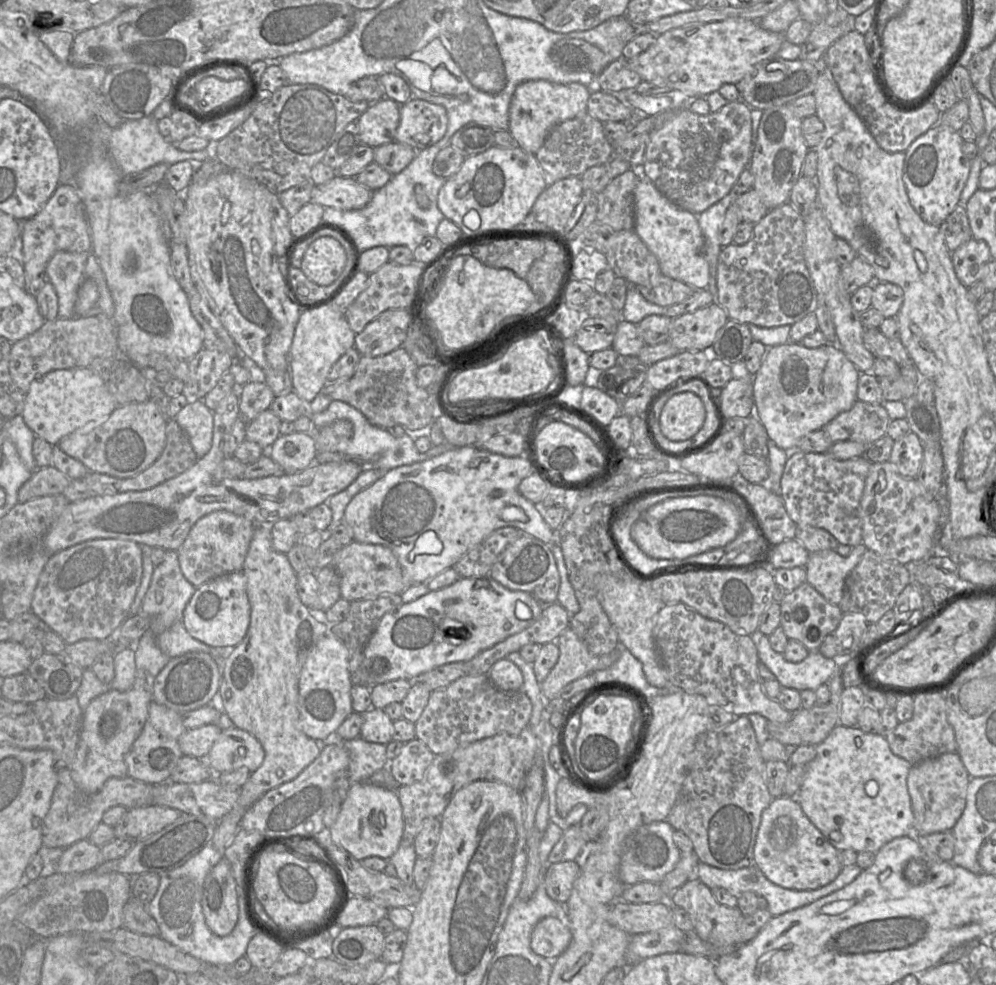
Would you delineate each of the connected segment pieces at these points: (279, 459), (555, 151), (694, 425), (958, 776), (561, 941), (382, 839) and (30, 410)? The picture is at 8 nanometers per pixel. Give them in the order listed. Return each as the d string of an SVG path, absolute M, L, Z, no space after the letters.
M294 432L280 435L263 455L278 463L285 474L294 474L311 466L317 451L312 433Z
M588 113L556 126L547 136L535 157L543 170L547 186L568 177L580 177L591 167L607 164L613 157L613 147L603 131L603 123Z
M692 392L673 395L659 409L659 426L661 433L672 433L674 438L687 441L702 427L706 410L702 400Z
M946 753L912 766L908 791L914 813L914 835L929 835L952 830L962 816L971 777L958 753Z
M545 917L534 926L530 946L537 955L552 961L566 950L571 938L567 923L556 917Z
M358 782L350 786L334 824L327 836L356 860L380 857L389 860L397 851L404 831L402 806L395 789L371 782Z
M89 367L71 368L54 370L35 379L26 393L24 409L21 414L27 426L37 437L40 437L49 442L52 446L55 446L58 445L61 439L74 433L90 421L101 420L103 423L117 406L118 404L105 382L97 373Z

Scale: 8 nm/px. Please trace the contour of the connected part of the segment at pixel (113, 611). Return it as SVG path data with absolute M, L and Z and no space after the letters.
M100 538L76 544L49 557L39 576L31 611L66 644L84 639L110 639L114 630L130 616L142 573L143 547L134 541Z

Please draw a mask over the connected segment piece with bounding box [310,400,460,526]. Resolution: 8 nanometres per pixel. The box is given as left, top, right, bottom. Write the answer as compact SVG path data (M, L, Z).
M332 400L325 411L311 415L310 419L313 422L313 430L320 429L336 420L350 420L353 424L353 436L349 442L339 442L337 444L337 452L346 454L348 457L351 457L352 461L357 461L364 467L364 470L353 483L351 483L345 490L330 497L327 502L324 502L332 510L331 526L337 526L340 523L344 523L343 519L346 507L353 497L375 483L389 470L399 466L426 461L454 448L460 448L452 446L447 443L445 439L443 444L432 446L427 452L420 453L415 446L415 435L413 433L406 433L404 436L398 438L394 437L387 429L372 425L355 407L338 400Z

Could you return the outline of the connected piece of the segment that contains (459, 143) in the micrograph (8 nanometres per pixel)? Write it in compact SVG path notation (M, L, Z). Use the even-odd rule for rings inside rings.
M470 122L460 128L450 139L450 145L465 157L485 152L495 145L497 130L477 122Z

